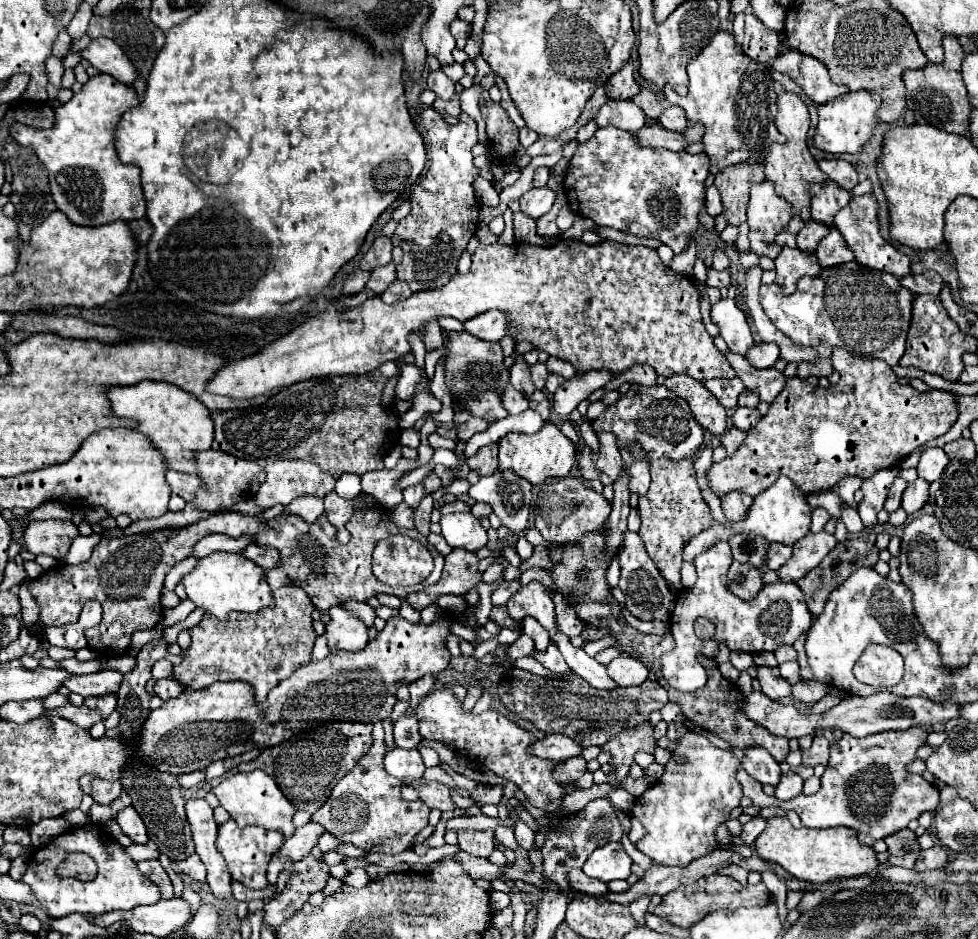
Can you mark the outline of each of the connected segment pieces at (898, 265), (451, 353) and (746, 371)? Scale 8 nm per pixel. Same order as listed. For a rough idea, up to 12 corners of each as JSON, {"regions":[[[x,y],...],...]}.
{"regions":[[[854,196],[836,214],[856,262],[910,274],[910,258],[880,236],[876,198]],[[448,332],[452,402],[488,422],[506,418],[510,374],[500,344]],[[730,350],[726,358],[744,386],[762,402],[782,392],[786,376],[776,368],[758,370]]]}

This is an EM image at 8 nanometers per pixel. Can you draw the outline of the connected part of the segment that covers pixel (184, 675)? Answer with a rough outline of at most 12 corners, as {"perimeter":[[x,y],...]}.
{"perimeter":[[312,602],[204,614],[172,678],[252,684],[254,700],[310,662]]}

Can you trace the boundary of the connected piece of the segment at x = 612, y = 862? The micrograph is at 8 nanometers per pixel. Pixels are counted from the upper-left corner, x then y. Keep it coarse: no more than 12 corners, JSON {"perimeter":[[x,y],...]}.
{"perimeter":[[620,842],[592,852],[584,874],[628,880],[632,858]]}

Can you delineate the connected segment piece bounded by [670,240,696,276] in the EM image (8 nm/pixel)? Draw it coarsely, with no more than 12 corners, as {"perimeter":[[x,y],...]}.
{"perimeter":[[696,242],[674,256],[670,270],[692,276],[696,262]]}

